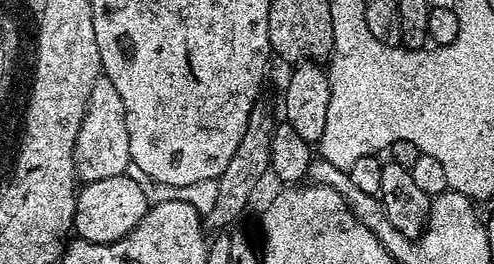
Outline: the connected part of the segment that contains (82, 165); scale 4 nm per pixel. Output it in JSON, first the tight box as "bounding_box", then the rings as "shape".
{"bounding_box":[74,74,131,182],"shape":[[[104,74],[98,77],[88,98],[88,110],[84,114],[84,122],[80,126],[74,147],[74,165],[79,181],[82,182],[123,175],[131,165],[124,102],[120,102],[116,86],[112,86],[112,82]]]}

